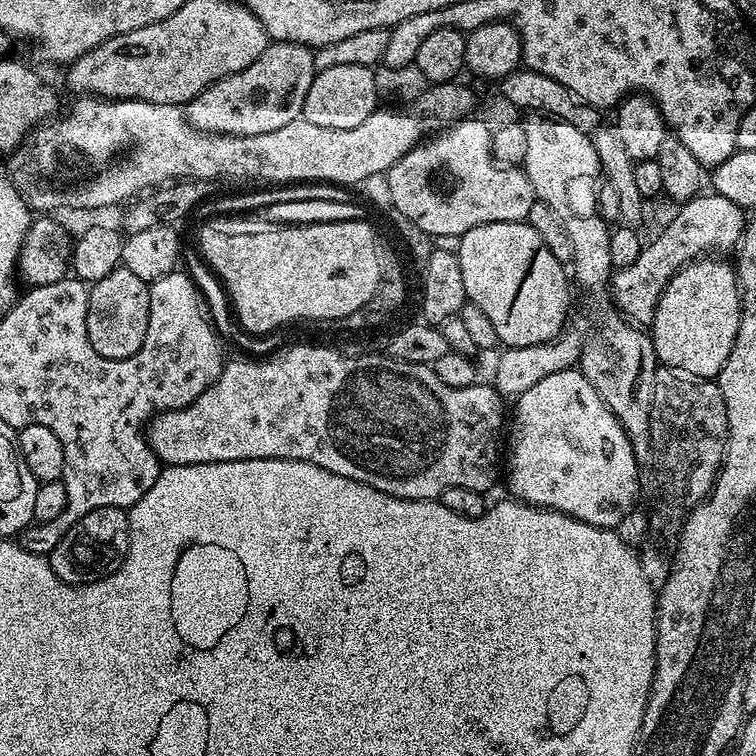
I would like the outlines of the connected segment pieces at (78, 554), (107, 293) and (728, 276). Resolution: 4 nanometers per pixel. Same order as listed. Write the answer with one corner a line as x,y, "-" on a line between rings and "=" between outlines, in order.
122,508
91,510
70,530
50,554
52,569
62,582
71,584
92,584
96,580
114,574
122,566
128,553
128,514
=
121,266
106,274
106,278
102,278
97,284
91,285
88,296
86,332
91,345
103,358
116,360
130,358
146,338
146,326
150,322
152,309
150,285
=
701,258
681,268
672,275
672,280
664,288
656,310
652,314
650,335
656,351
656,359
665,368
687,370
690,374
707,380
719,377
726,358
734,346
740,321
740,284
736,280
736,269
724,258

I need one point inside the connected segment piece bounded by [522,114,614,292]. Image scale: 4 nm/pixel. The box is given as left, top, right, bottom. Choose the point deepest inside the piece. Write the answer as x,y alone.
562,163

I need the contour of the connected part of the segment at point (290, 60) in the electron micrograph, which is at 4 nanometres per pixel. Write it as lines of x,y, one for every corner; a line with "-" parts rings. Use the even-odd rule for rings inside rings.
285,40
269,43
258,59
246,66
246,70
213,80
196,97
193,95
186,104
188,123
199,132
249,136
270,134
270,130
279,130
286,126
286,122
301,119
306,93
318,71
312,61
313,55
313,49
304,44

